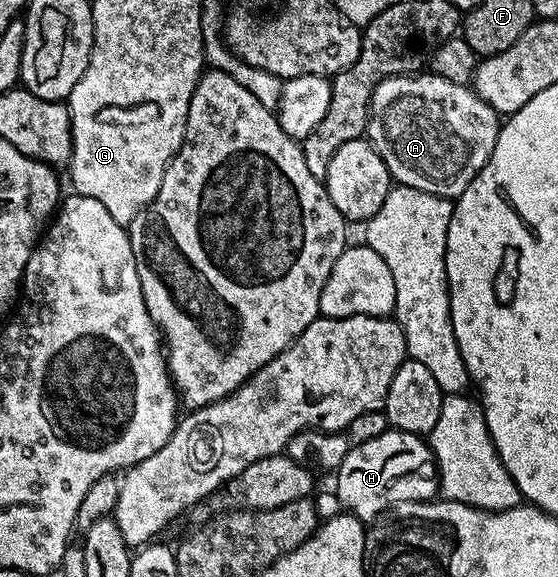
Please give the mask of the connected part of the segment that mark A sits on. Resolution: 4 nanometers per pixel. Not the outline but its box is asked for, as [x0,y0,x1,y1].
[365,74,502,198]

